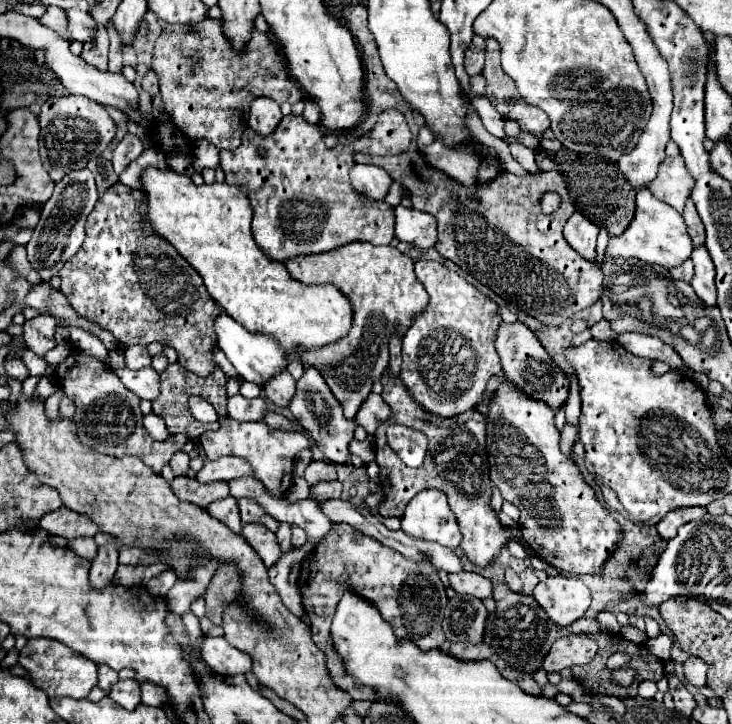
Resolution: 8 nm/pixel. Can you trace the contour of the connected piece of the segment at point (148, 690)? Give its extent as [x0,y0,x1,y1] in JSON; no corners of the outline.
[140,683,168,707]

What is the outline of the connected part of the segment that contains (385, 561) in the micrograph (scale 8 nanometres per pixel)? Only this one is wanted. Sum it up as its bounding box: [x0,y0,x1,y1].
[298,525,448,701]

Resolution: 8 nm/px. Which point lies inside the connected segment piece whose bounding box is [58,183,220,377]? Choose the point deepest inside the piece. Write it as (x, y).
(135, 285)

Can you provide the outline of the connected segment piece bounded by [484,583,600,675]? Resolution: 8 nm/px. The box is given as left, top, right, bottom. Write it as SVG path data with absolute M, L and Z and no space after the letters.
M498 583L494 587L494 595L496 599L496 609L488 615L486 621L486 631L484 631L484 641L488 645L494 647L494 651L506 661L510 663L512 669L518 671L526 671L526 673L534 673L536 669L542 667L542 657L546 657L550 645L566 635L572 633L597 633L600 631L598 621L588 617L578 619L576 623L568 625L568 627L558 627L552 619L548 619L546 611L536 603L536 599L532 595L524 595L524 593L514 593L506 583Z

